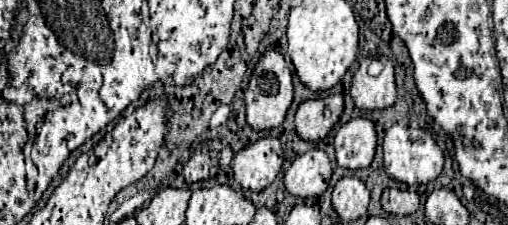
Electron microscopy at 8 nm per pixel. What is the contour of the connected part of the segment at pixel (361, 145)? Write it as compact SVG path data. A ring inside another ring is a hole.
M365 116L353 118L337 130L333 144L341 168L367 168L377 148L375 124Z

